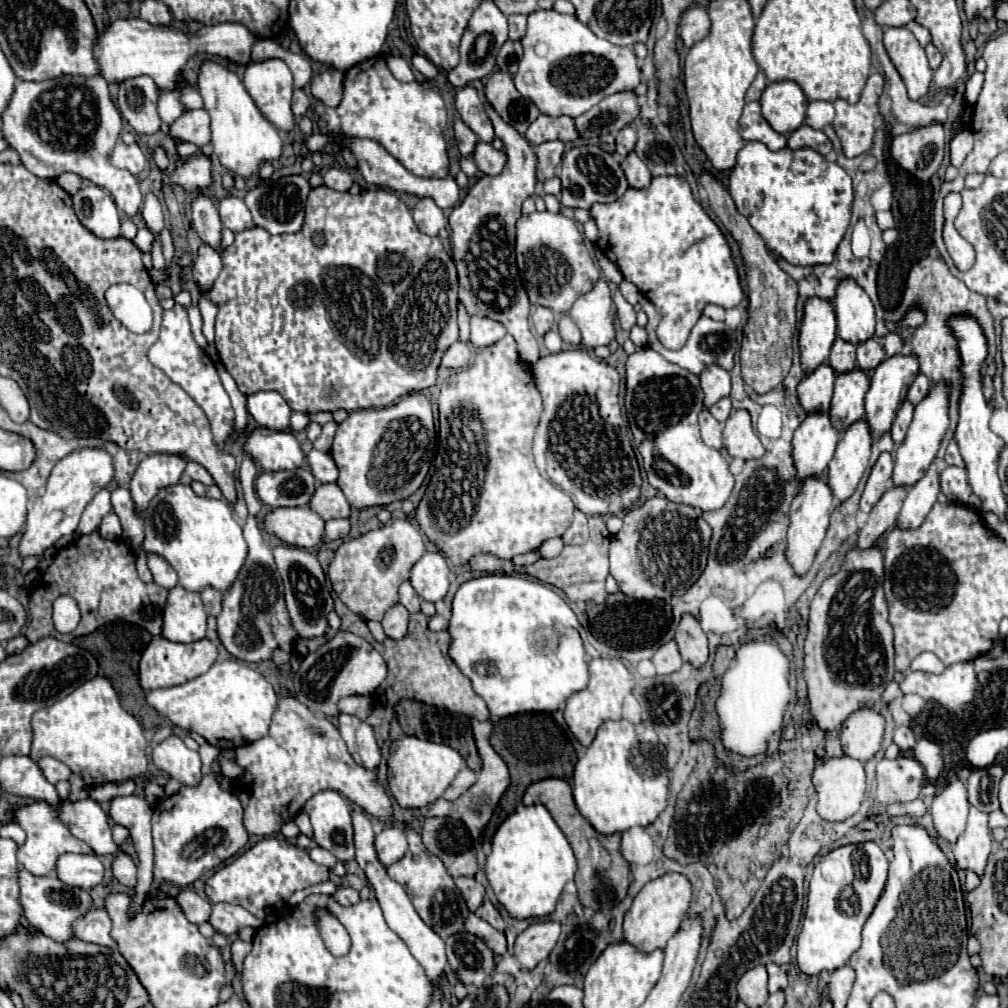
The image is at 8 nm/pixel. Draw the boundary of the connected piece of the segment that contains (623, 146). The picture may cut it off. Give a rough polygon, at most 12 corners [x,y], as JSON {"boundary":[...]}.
{"boundary":[[631,126],[621,128],[615,144],[617,154],[633,152],[637,132]]}

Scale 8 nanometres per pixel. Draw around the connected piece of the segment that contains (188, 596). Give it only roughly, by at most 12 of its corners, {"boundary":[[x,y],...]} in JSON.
{"boundary":[[169,590],[163,638],[197,642],[207,612],[197,592]]}

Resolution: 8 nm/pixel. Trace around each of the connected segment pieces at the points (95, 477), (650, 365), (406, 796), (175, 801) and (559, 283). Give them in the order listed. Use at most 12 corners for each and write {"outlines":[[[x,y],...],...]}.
{"outlines":[[[105,450],[59,460],[27,514],[21,558],[43,556],[77,530],[111,480]],[[649,346],[625,410],[649,484],[721,508],[749,460],[703,444],[699,378]],[[415,736],[389,748],[389,790],[403,808],[433,804],[465,766]],[[217,782],[153,810],[155,880],[189,886],[247,844],[243,806]],[[517,220],[531,304],[567,312],[599,270],[575,220]]]}

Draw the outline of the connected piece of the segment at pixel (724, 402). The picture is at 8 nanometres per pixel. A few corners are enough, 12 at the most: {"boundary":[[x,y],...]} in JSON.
{"boundary":[[721,398],[709,408],[719,422],[731,414],[731,400]]}

